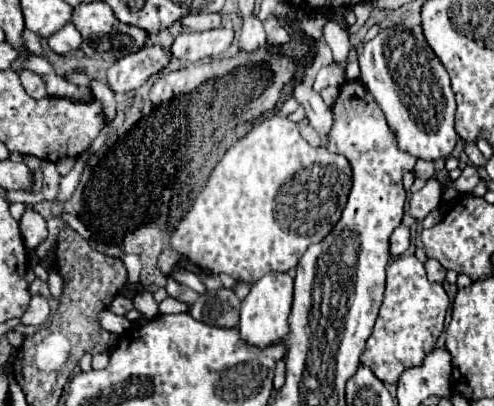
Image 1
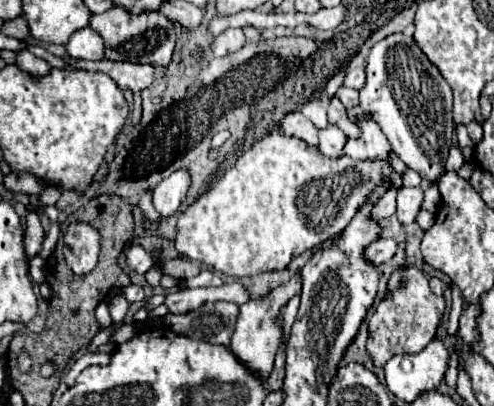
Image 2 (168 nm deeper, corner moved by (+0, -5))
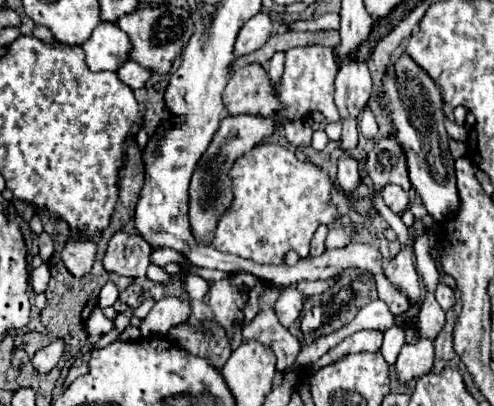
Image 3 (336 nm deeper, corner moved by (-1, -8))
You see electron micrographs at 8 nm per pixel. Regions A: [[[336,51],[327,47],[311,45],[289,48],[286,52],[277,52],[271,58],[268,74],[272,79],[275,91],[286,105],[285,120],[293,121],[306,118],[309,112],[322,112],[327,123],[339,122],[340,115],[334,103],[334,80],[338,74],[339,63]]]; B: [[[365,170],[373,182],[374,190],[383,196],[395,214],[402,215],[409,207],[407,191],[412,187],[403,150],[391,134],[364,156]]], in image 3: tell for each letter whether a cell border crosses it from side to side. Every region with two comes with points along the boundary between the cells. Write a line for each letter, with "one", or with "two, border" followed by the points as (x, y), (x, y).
A: two, border (284, 53), (283, 71), (277, 83), (277, 91)
B: two, border (378, 191), (390, 183), (398, 185), (406, 191)

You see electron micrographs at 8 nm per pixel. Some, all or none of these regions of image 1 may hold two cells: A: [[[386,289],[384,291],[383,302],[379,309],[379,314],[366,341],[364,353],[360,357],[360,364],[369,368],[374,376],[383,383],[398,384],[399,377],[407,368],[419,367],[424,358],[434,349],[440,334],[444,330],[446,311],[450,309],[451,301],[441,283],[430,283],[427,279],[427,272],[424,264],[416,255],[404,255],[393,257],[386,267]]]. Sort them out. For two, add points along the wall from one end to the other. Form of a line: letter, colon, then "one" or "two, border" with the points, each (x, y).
A: one

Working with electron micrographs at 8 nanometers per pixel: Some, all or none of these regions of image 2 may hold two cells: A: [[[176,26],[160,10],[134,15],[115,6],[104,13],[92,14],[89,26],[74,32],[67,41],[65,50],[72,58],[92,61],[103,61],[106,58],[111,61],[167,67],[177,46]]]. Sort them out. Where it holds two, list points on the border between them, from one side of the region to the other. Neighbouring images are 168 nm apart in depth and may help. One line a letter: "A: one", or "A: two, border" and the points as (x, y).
A: two, border (88, 26), (102, 38), (105, 57)

